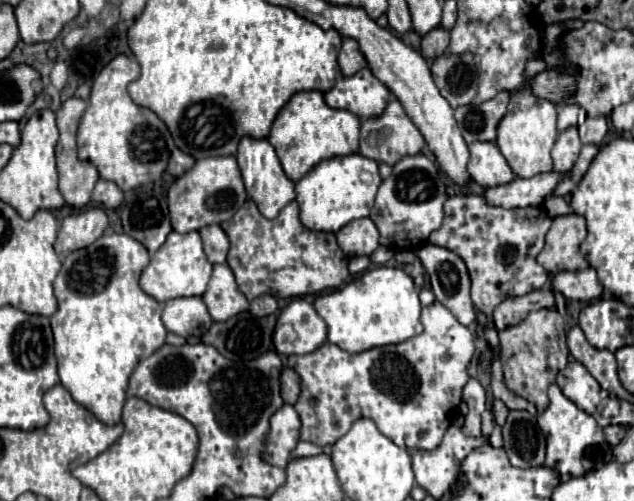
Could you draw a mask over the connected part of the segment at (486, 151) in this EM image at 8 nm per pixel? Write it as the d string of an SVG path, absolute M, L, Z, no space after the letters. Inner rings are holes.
M472 143L468 173L482 187L498 187L516 179L496 143Z

